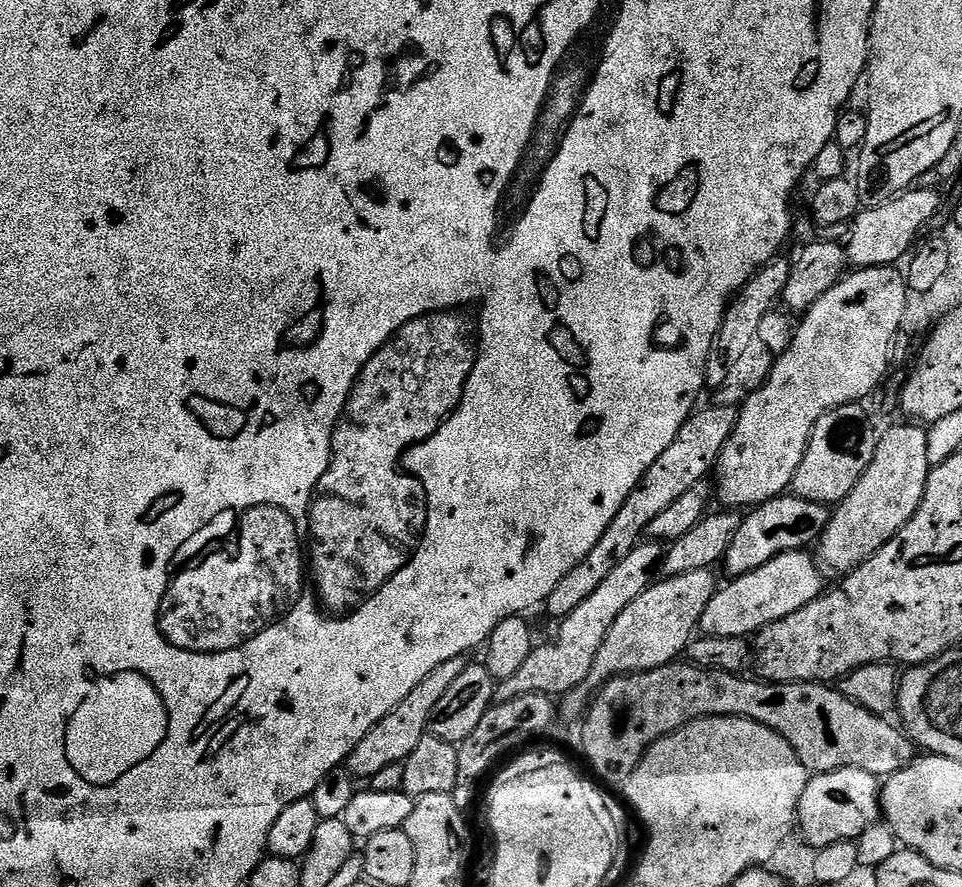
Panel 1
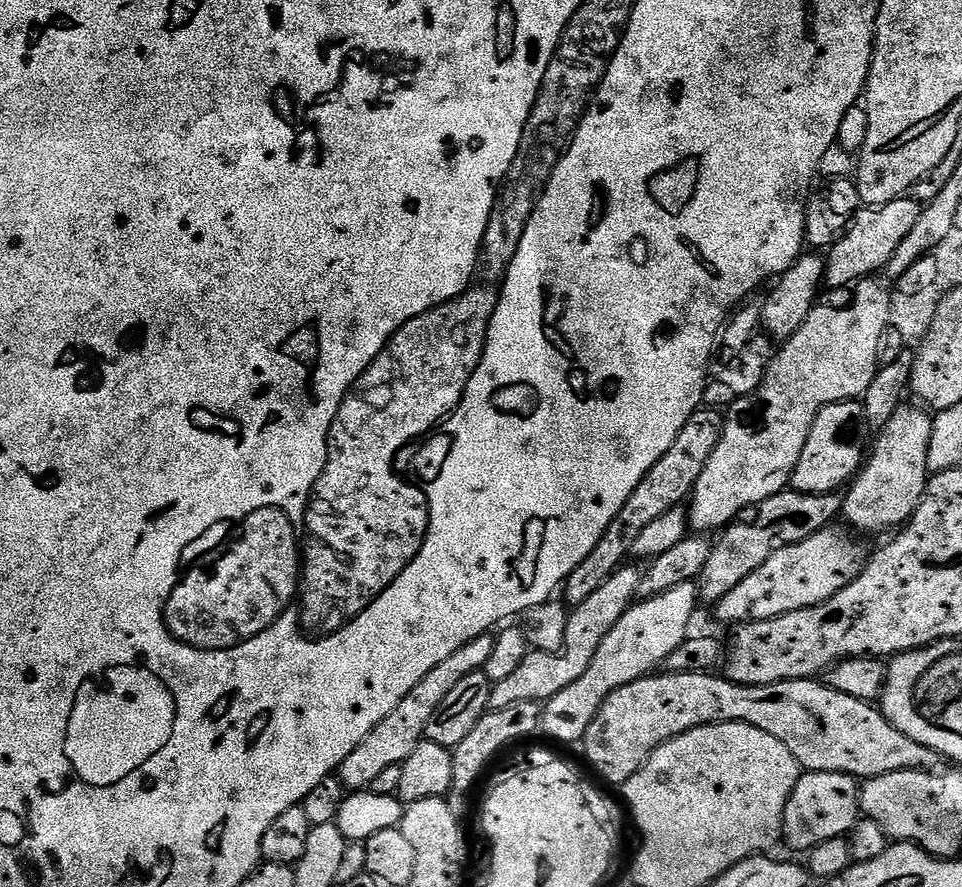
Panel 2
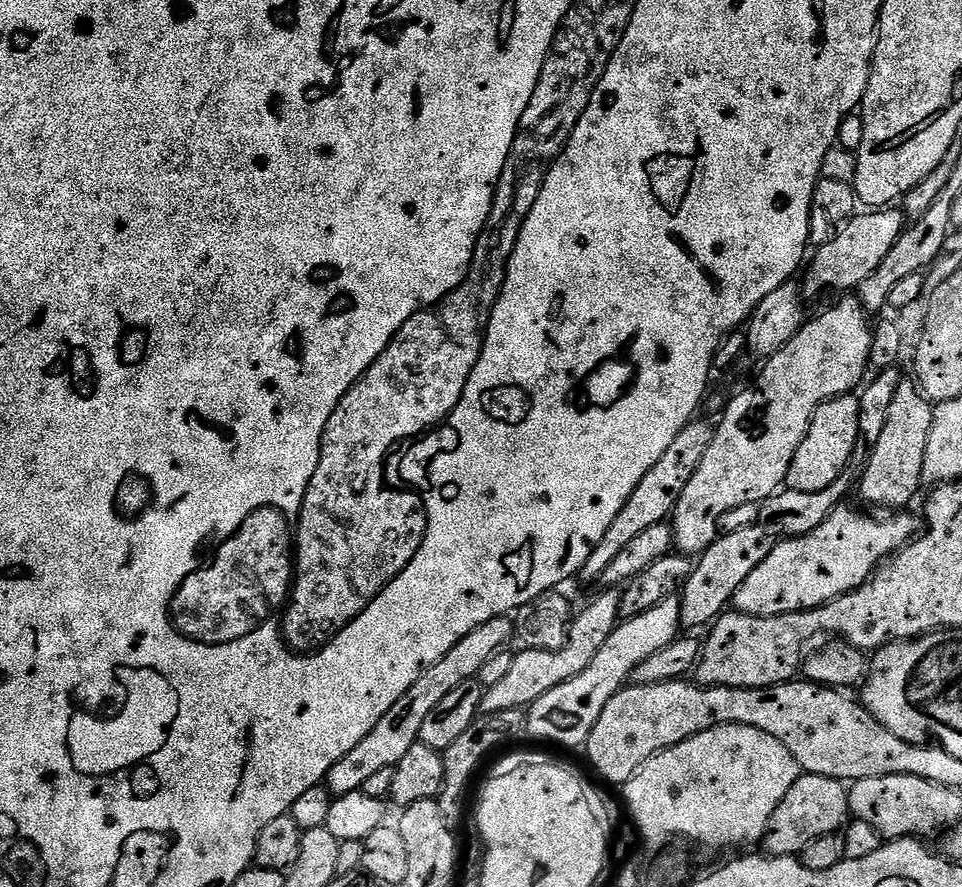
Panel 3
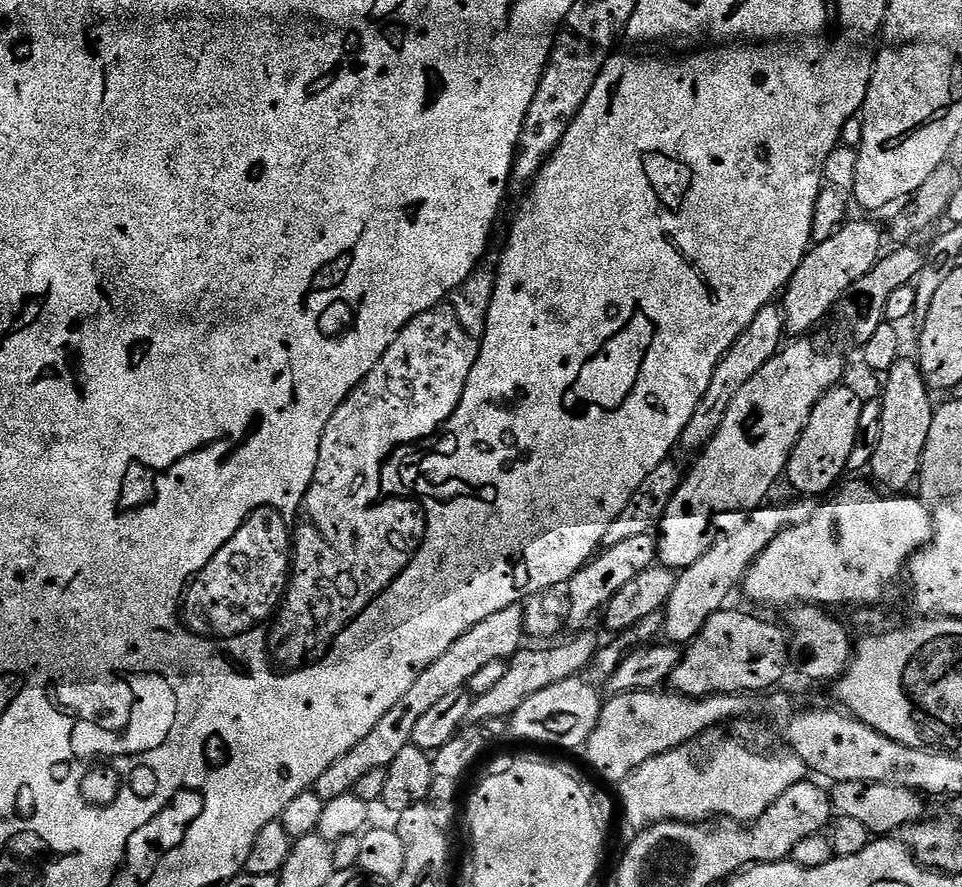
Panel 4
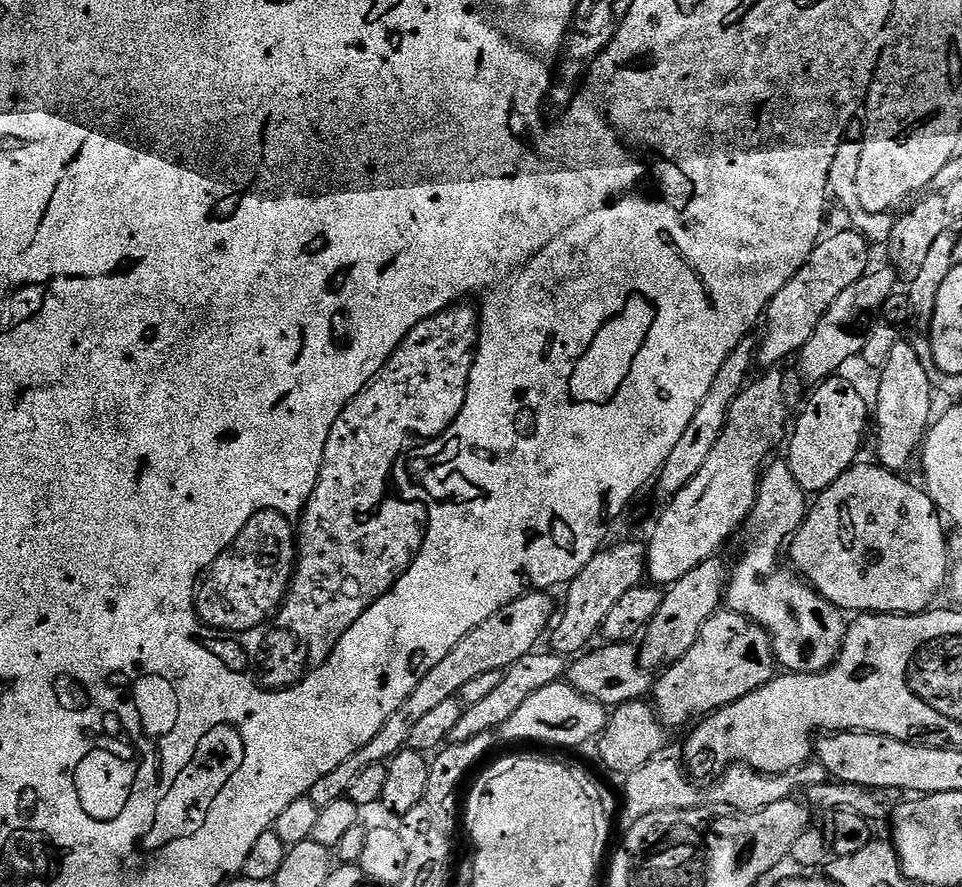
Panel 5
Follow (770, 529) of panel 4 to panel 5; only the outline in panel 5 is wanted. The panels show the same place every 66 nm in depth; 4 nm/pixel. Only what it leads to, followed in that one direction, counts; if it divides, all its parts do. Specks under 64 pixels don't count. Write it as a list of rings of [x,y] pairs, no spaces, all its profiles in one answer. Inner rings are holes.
[[[713,558],[694,566],[686,578],[678,578],[678,582],[674,582],[664,592],[662,606],[658,606],[638,644],[641,666],[649,670],[671,666],[684,657],[690,646],[694,646],[702,626],[721,607],[726,592],[726,568],[724,572],[718,561],[719,559]]]

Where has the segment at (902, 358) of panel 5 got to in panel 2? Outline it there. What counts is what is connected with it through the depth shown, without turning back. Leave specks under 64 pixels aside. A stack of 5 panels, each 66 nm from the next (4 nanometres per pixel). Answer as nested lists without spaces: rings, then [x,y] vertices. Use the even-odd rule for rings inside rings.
[[[899,407],[890,422],[880,429],[871,445],[866,463],[844,492],[842,516],[843,519],[848,519],[849,529],[857,533],[884,532],[887,528],[899,529],[912,519],[916,507],[922,502],[930,479],[928,451],[933,417],[923,407],[915,407]]]

